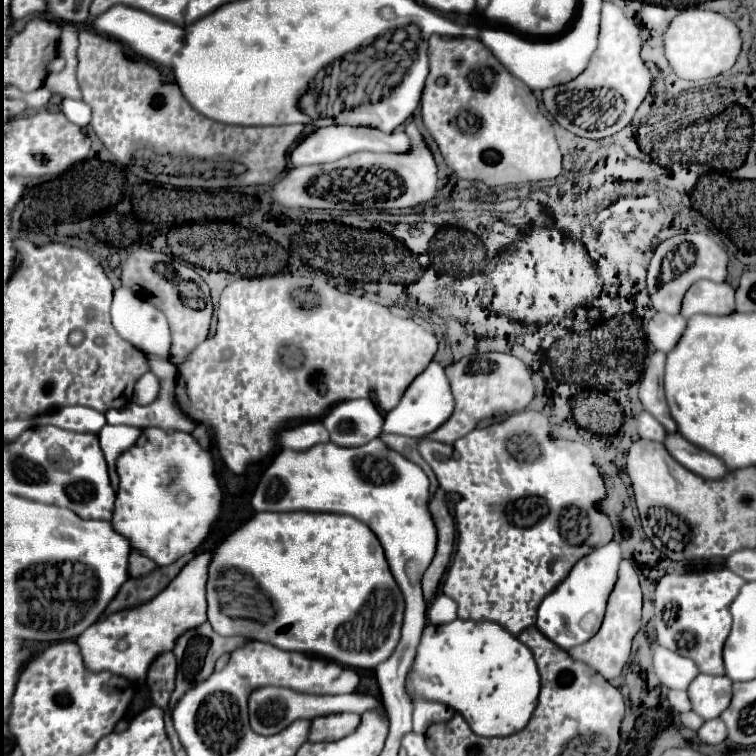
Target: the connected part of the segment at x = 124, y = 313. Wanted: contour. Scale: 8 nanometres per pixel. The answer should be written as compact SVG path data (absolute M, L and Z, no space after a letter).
M122 286L114 292L114 300L112 300L112 324L116 328L116 332L128 340L132 346L136 346L138 350L142 350L144 354L156 354L162 358L170 356L170 330L168 330L168 322L166 316L152 306L150 302L138 298L130 288Z

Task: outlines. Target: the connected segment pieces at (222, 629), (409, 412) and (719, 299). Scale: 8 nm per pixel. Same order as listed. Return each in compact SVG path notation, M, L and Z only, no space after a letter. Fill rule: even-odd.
M256 512L248 522L244 522L240 528L230 532L228 538L222 540L212 550L208 582L206 582L206 598L208 598L208 622L220 636L248 636L260 642L268 642L282 650L322 654L350 668L364 668L364 670L376 668L380 662L390 658L392 650L396 650L400 642L400 628L402 628L402 616L404 616L402 592L390 574L388 562L384 558L384 550L376 534L366 524L362 524L360 520L352 516L322 514L322 512Z
M430 362L428 368L418 374L412 384L406 388L400 404L396 408L392 408L390 412L386 412L386 422L384 422L384 432L390 434L402 434L402 436L410 436L410 438L422 438L426 434L430 434L432 430L436 430L440 424L444 424L448 420L448 416L454 410L454 400L450 394L450 386L444 374L444 368L438 362Z
M698 280L684 294L682 310L684 318L694 314L714 314L724 316L734 312L734 288L730 284L716 284L710 280Z

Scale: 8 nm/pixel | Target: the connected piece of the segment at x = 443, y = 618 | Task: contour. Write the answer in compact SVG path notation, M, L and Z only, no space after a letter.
M438 594L428 610L428 618L432 624L448 624L456 620L456 602L446 594Z

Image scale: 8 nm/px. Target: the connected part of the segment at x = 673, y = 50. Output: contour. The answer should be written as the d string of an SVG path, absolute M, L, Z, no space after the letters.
M686 8L682 14L678 14L668 30L662 36L664 40L664 56L670 62L676 76L684 80L702 80L718 76L726 70L730 70L736 62L736 56L740 52L740 36L734 22L730 22L726 16L700 10L700 8Z

